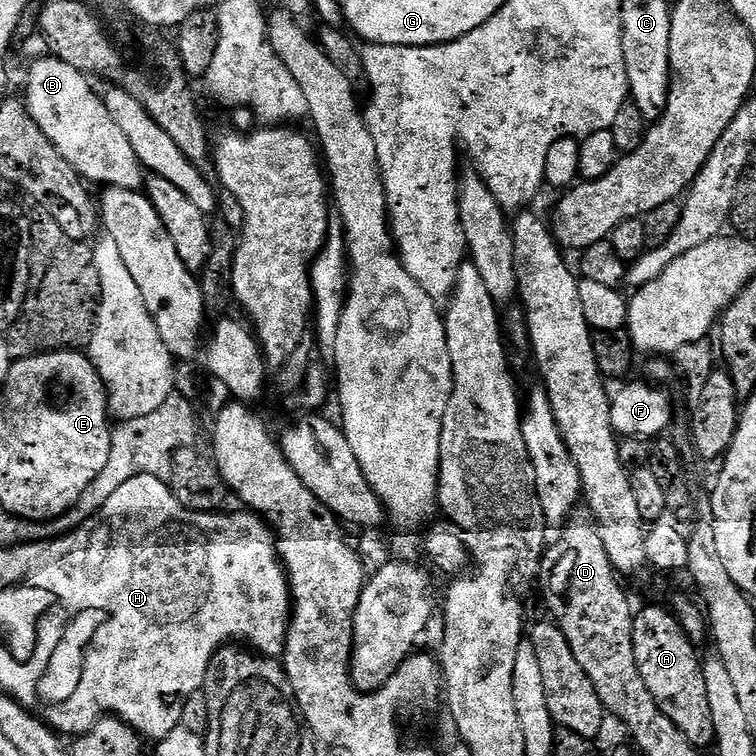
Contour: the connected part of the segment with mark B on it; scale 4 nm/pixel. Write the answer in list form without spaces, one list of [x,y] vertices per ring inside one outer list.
[[[44,54],[41,60],[34,61],[28,68],[28,112],[38,122],[46,138],[50,138],[58,154],[66,162],[70,162],[70,166],[75,168],[85,181],[98,180],[104,186],[139,189],[145,183],[146,172],[134,152],[134,146],[130,144],[126,134],[122,134],[118,122],[110,118],[110,110],[106,110],[101,93],[96,93],[91,82],[80,72],[83,71],[77,65],[70,65],[51,54]]]

